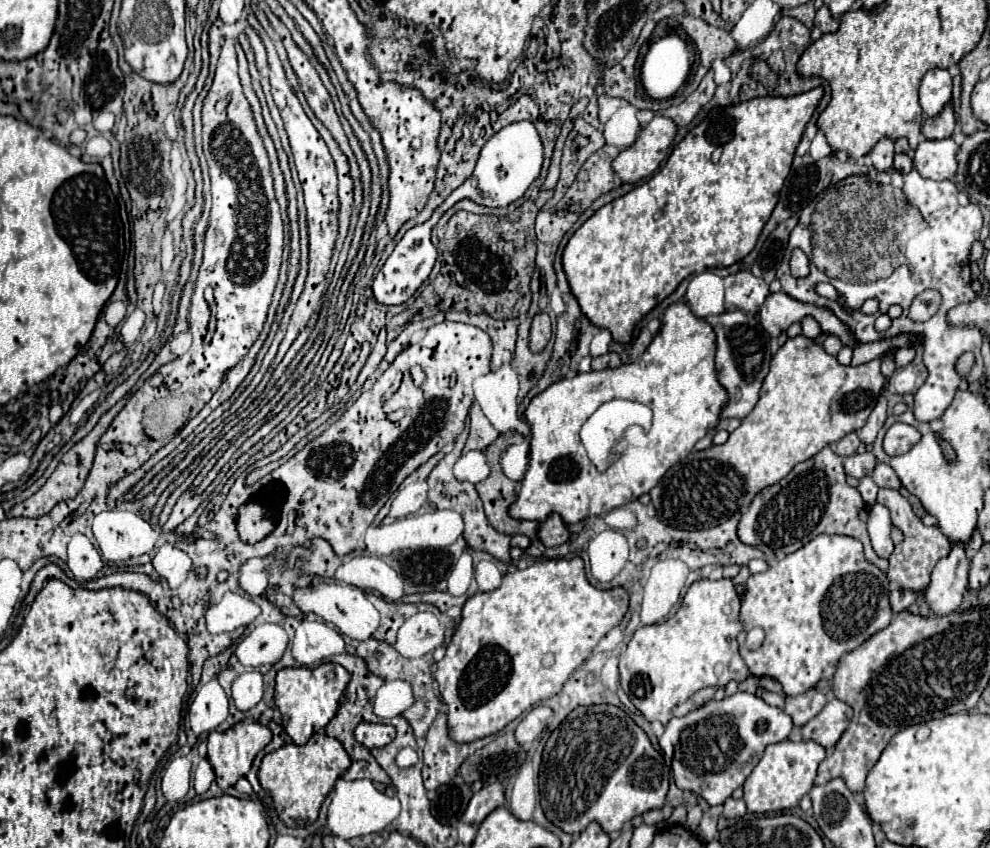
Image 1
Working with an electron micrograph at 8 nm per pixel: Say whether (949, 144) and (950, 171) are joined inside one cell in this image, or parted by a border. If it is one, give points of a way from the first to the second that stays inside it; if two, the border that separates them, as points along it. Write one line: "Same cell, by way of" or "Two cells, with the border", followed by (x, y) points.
Same cell, by way of (947, 158)

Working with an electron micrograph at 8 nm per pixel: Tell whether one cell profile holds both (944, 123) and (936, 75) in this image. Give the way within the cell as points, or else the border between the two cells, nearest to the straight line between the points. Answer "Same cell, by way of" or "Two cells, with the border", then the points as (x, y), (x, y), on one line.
Two cells, with the border (925, 117), (938, 117), (938, 115), (940, 115), (940, 113), (942, 113), (942, 111), (944, 111), (944, 109), (949, 104), (951, 104)

